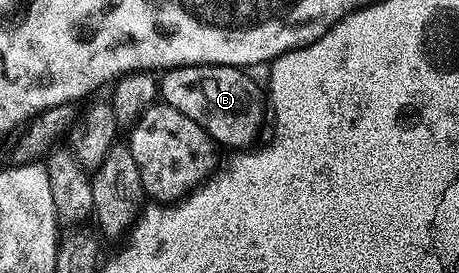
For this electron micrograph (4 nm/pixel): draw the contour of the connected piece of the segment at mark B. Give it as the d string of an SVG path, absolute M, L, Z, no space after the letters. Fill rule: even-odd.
M182 65L166 70L159 79L162 102L193 119L218 146L245 149L254 144L261 109L252 92L255 87L245 73L231 65Z

